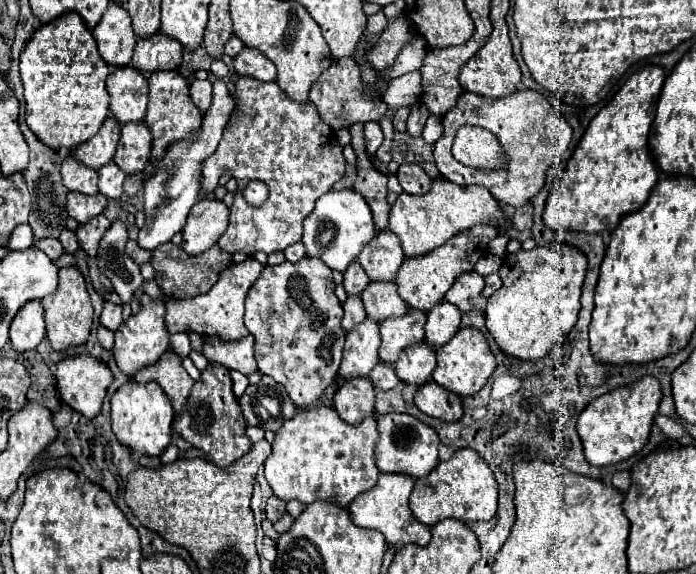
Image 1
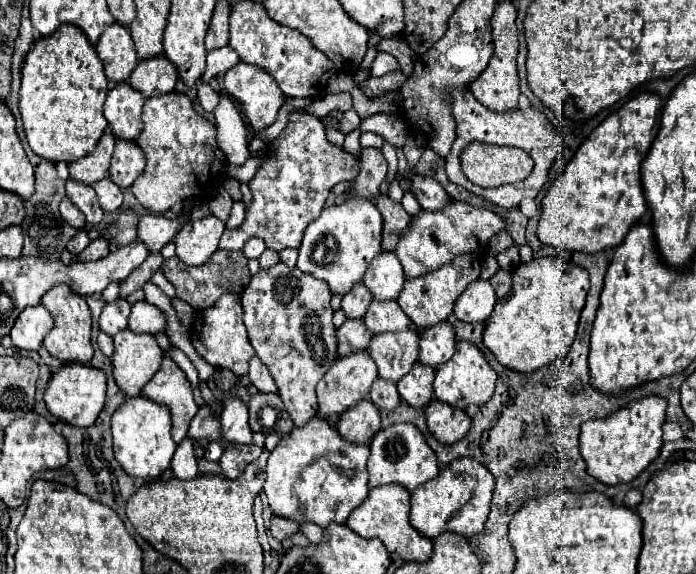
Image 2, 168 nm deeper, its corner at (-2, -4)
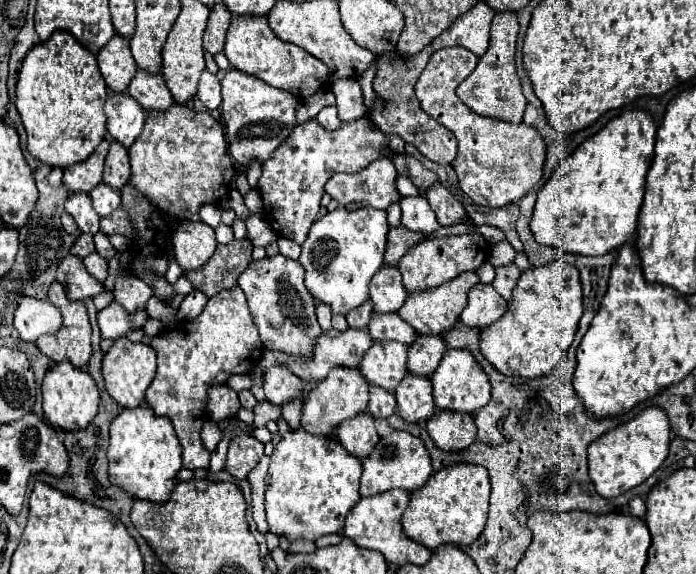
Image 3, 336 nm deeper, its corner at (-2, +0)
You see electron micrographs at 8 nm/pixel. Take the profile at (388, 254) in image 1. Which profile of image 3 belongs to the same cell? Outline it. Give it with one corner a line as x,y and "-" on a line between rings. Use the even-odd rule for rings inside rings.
384,264
378,274
374,274
374,278
370,280
370,300
374,302
374,312
400,310
406,300
406,288
396,266

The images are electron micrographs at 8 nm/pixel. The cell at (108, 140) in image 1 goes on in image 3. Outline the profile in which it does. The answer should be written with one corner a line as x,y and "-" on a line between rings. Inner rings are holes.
102,140
98,148
84,162
72,164
64,170
64,186
68,192
90,192
96,184
102,182
104,158
108,154
110,142

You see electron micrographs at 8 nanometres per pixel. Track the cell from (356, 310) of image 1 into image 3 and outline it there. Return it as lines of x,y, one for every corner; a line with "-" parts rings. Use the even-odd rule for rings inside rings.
348,328
344,332
336,332
336,330
328,330
322,334
322,338
318,338
316,342
316,348
314,348
314,356
310,360
300,360
300,358
286,358
286,354
278,354
274,350
264,350
262,358
260,358
260,368
266,370
266,366
274,364
274,362
286,362
290,364
292,372
298,376
298,378
304,378
304,380
322,380
326,378
328,370
332,366
358,366
364,352
370,348
372,344
372,338
366,330
354,330
354,328

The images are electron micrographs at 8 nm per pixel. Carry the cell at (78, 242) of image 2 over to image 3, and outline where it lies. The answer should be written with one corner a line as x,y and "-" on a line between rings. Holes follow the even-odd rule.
80,234
74,242
74,246
70,248
70,254
76,254
80,258
84,258
86,254
90,254
94,250
94,240
92,234

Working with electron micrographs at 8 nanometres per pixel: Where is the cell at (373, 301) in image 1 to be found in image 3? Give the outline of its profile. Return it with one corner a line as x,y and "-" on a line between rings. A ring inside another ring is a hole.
372,312
368,332
374,340
396,340
402,344
412,344
416,340
414,328
404,322
398,312

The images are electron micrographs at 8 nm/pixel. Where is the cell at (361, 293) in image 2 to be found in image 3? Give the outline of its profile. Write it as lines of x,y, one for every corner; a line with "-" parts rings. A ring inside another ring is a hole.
366,300
366,302
362,302
358,308
354,308
354,310
350,310
350,312
346,314
348,326
350,326
350,328
358,328
358,330
366,330
368,320
370,320
370,314
372,314
372,302

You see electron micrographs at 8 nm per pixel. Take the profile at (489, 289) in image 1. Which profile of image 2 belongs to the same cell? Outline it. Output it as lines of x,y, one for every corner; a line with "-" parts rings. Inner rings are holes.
500,268
500,270
492,276
490,284
494,286
496,296
498,296
498,298
504,298
504,296
510,292
510,288
512,288
512,274
510,274
508,270
502,270
502,268

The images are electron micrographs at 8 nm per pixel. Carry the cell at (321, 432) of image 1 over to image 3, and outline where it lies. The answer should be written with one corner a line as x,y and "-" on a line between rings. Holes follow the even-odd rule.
286,428
280,430
280,436
282,440
274,446
274,452
270,456
268,478
266,478
266,518
270,532
282,534
288,540
296,540
296,538
316,540
324,534
342,532
346,514
360,500
360,474
362,474
360,458
346,452
338,440
314,436
304,428
298,428
294,432

